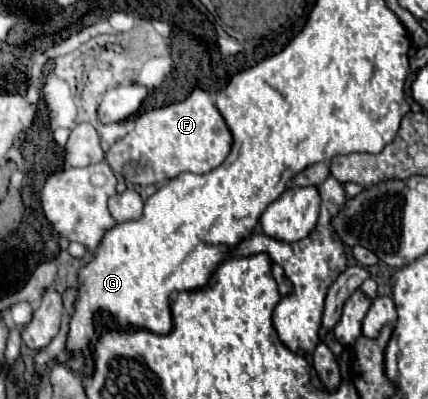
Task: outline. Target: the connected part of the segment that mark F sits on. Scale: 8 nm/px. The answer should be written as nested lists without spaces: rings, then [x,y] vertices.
[[[195,89],[187,99],[159,109],[145,111],[135,121],[135,129],[123,139],[115,141],[107,151],[105,161],[127,183],[153,185],[173,179],[179,173],[207,173],[221,165],[233,145],[231,131],[215,107],[211,95]]]

